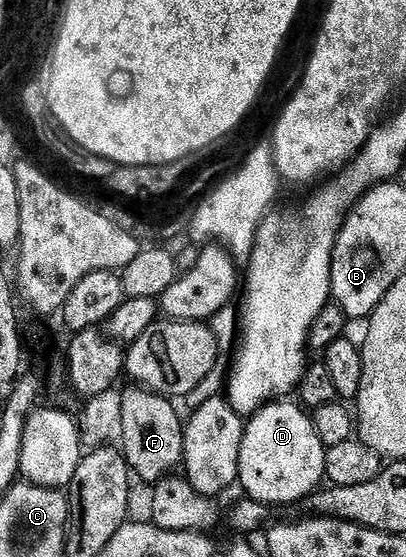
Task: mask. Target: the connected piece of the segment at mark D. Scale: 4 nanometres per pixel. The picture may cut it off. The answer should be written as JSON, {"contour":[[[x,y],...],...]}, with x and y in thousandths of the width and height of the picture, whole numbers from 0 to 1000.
{"contour":[[[660,724],[606,758],[599,794],[591,799],[586,869],[599,869],[599,885],[640,899],[645,907],[717,907],[724,899],[764,894],[800,864],[800,817],[791,788],[771,767],[764,747],[734,725]]]}

